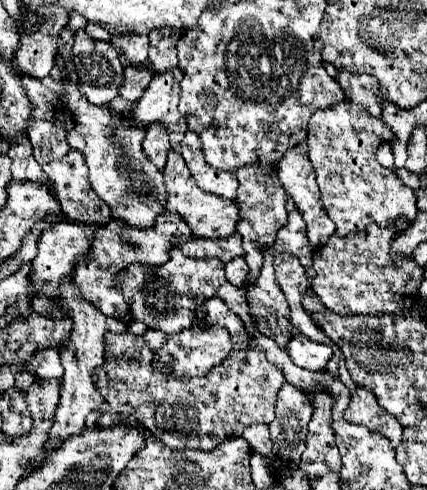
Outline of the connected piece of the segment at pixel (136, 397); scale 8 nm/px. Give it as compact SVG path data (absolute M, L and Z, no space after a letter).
M108 332L106 336L106 356L104 356L104 366L100 370L96 388L104 396L104 400L110 404L114 414L126 414L126 410L134 410L136 420L146 426L156 438L160 438L168 448L172 450L182 450L182 448L211 451L224 440L238 438L242 436L242 430L254 422L270 424L274 420L274 406L276 406L276 396L280 386L286 382L284 374L268 364L264 352L260 348L246 350L246 352L232 352L224 362L214 366L208 376L204 378L166 378L166 376L156 376L152 372L152 356L154 352L144 344L140 336L134 334L112 334Z

